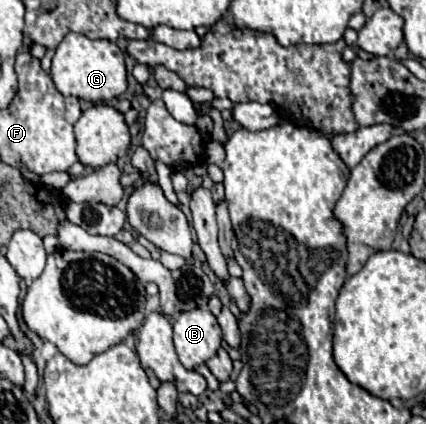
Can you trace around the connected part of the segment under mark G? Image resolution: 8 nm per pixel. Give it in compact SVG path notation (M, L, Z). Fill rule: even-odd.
M76 32L66 34L64 40L58 44L56 54L52 58L50 76L54 86L64 96L76 96L94 104L118 98L128 88L124 52L110 40L90 40L84 34Z

